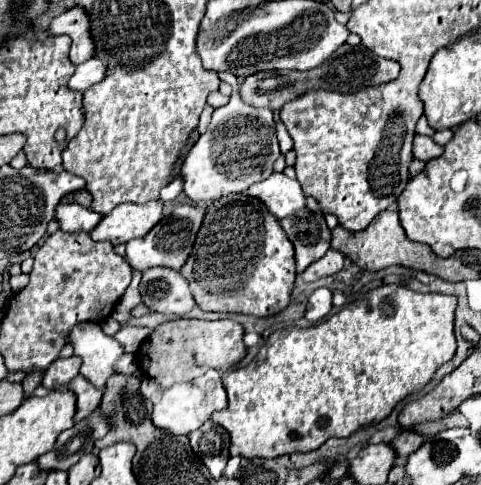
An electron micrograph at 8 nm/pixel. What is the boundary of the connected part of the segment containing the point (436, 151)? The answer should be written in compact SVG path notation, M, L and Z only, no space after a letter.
M417 135L415 141L413 141L413 155L415 159L419 161L431 161L431 159L437 159L443 155L443 147L437 145L431 137L425 137L425 135Z

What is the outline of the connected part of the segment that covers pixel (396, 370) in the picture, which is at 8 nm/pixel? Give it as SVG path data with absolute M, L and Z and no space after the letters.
M381 285L373 291L369 291L365 297L353 301L349 307L343 307L339 313L329 317L327 321L313 325L313 327L289 327L289 329L279 329L269 335L265 345L259 349L255 359L243 367L243 369L229 369L223 373L223 387L229 397L229 407L223 411L217 411L211 415L211 421L219 427L223 427L229 437L231 437L231 455L239 457L281 457L289 453L309 453L319 449L329 437L349 437L353 431L365 427L365 425L375 425L383 421L393 407L403 401L407 395L421 391L435 375L435 371L447 363L457 349L455 333L453 333L453 311L457 307L457 297L455 295L443 295L443 293L417 293L411 291L403 285Z

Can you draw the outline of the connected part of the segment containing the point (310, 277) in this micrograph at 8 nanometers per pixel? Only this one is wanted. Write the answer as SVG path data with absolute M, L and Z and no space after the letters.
M329 249L319 261L311 263L309 269L305 273L301 273L301 277L305 281L317 281L321 277L327 277L327 275L335 275L343 269L345 265L345 255L341 251L335 251L335 249Z

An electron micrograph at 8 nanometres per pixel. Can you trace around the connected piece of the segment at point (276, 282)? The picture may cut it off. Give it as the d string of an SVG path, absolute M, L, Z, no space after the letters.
M245 193L227 195L207 207L201 231L197 233L193 251L181 267L183 277L189 281L193 297L203 311L233 311L253 317L269 317L281 313L289 305L289 295L295 281L293 245L279 225L279 219L259 201Z

